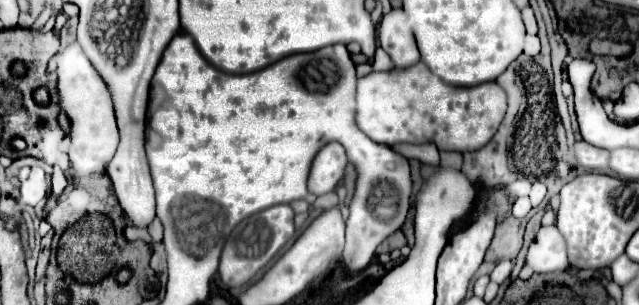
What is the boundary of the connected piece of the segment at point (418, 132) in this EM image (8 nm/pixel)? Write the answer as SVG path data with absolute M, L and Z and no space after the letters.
M420 60L408 68L372 72L358 78L356 122L368 138L378 144L426 144L432 142L446 152L476 152L496 134L506 114L506 92L496 82L470 88L452 86L432 74Z

